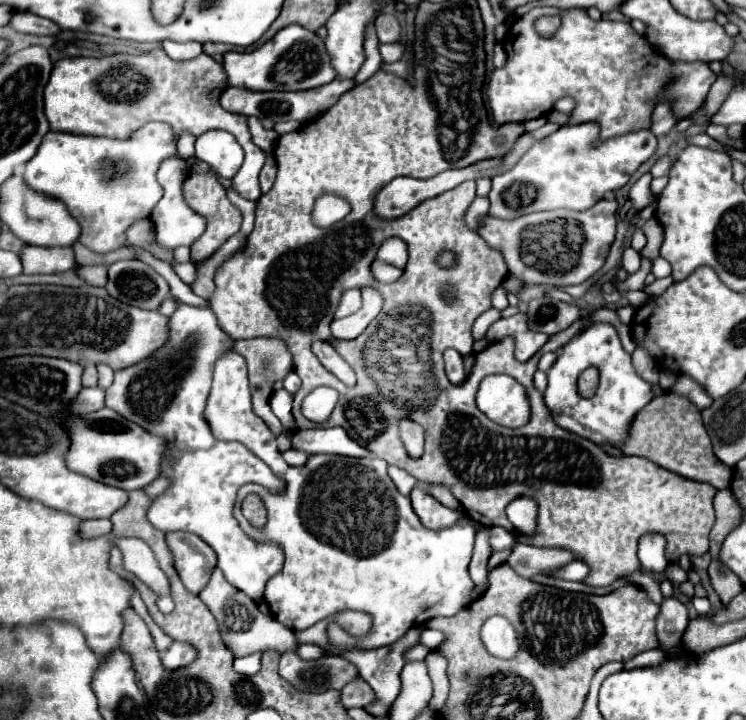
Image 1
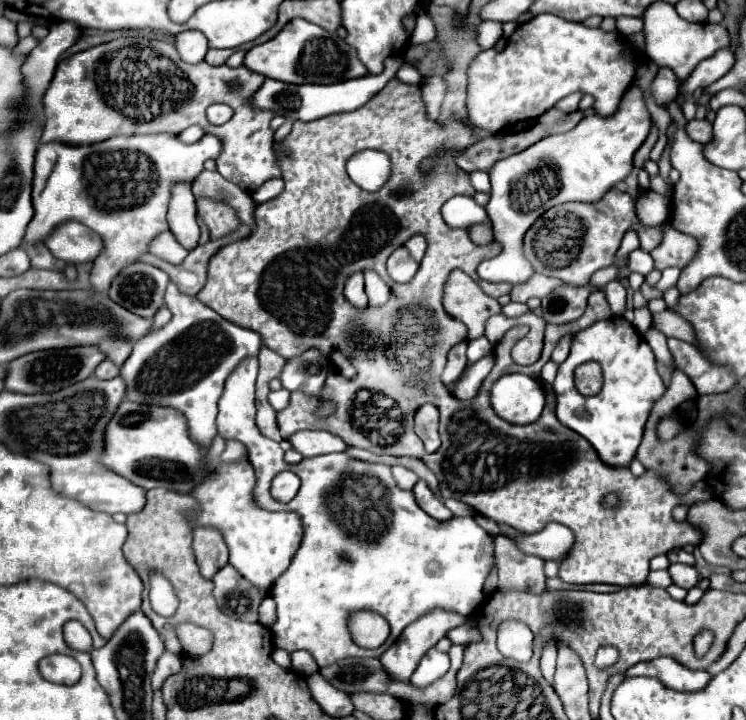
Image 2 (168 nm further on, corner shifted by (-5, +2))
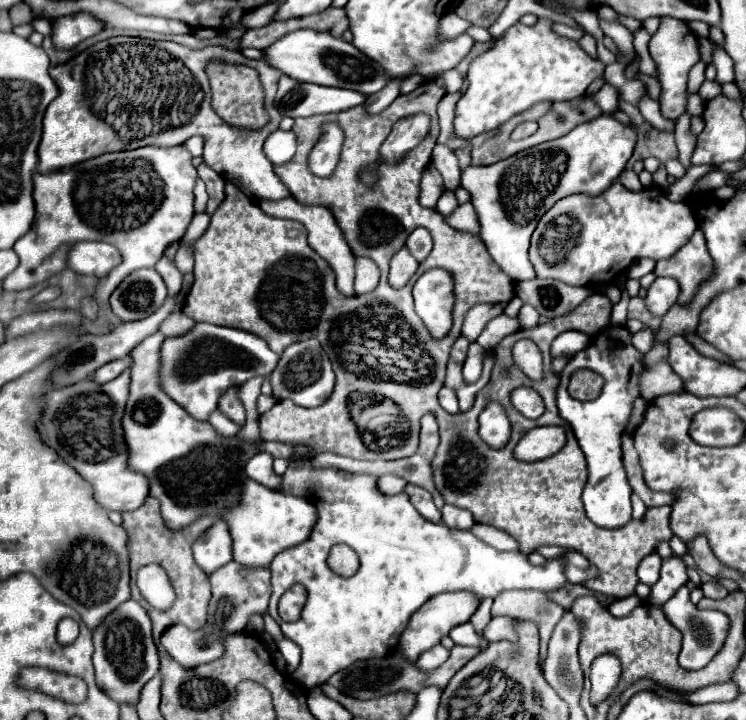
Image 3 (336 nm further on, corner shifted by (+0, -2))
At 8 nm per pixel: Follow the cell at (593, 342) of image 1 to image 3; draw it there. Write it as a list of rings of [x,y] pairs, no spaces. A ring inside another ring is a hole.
[[[608,326],[598,336],[594,336],[590,346],[578,352],[560,374],[560,386],[556,390],[558,412],[560,418],[564,418],[572,426],[574,436],[588,462],[588,484],[584,488],[582,502],[588,518],[602,528],[620,528],[632,518],[632,488],[626,480],[622,462],[622,434],[630,420],[634,400],[640,398],[640,378],[644,368],[644,354],[632,346],[632,332],[628,332],[624,326]],[[580,368],[592,368],[594,372],[604,376],[606,382],[602,394],[596,400],[580,402],[566,392],[572,372]]]

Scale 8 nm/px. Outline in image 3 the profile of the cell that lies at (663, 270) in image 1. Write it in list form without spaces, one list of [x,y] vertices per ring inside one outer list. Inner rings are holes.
[[[656,278],[654,284],[648,288],[646,306],[652,314],[664,316],[668,308],[678,300],[680,284],[674,278]]]

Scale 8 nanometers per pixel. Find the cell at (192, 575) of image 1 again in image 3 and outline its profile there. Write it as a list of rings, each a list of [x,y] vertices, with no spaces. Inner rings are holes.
[[[222,520],[214,522],[206,532],[196,538],[192,550],[196,564],[206,574],[212,574],[220,566],[228,564],[232,560],[232,538],[228,526],[224,526]]]

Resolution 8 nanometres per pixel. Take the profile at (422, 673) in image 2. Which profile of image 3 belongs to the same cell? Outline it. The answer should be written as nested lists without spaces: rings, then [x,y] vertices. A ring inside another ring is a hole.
[[[438,644],[438,646],[426,650],[426,652],[416,660],[416,668],[422,670],[422,672],[434,672],[440,664],[446,662],[448,654],[450,654],[450,652],[448,652],[442,644]]]

